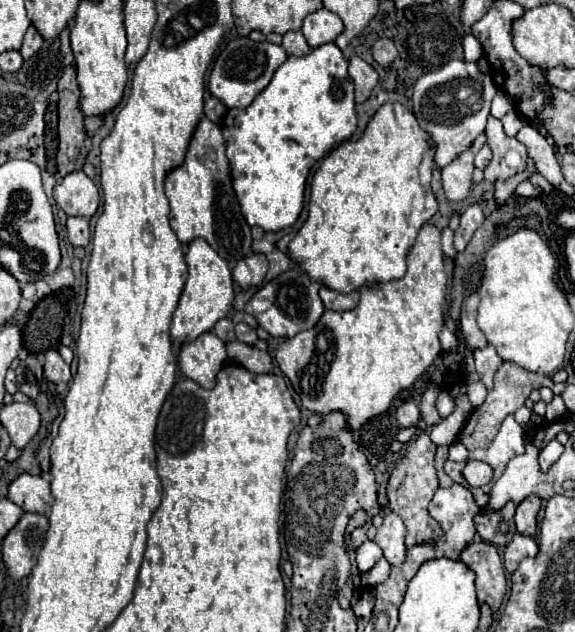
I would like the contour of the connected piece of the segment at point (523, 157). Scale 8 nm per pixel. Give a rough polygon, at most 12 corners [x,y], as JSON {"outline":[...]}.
{"outline":[[490,115],[484,133],[494,153],[486,181],[506,181],[526,169],[526,147]]}

